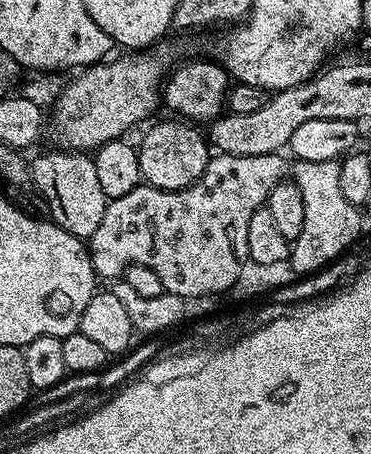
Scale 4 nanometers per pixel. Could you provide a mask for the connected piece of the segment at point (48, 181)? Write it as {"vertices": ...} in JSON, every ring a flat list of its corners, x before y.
{"vertices":[[52,148,49,154,40,154,36,159,33,157,30,169,35,193,39,197,41,194,45,204,48,205,47,217,75,238,81,240,91,238,102,221,102,212,106,212,110,201,99,184,93,155,78,150]]}

